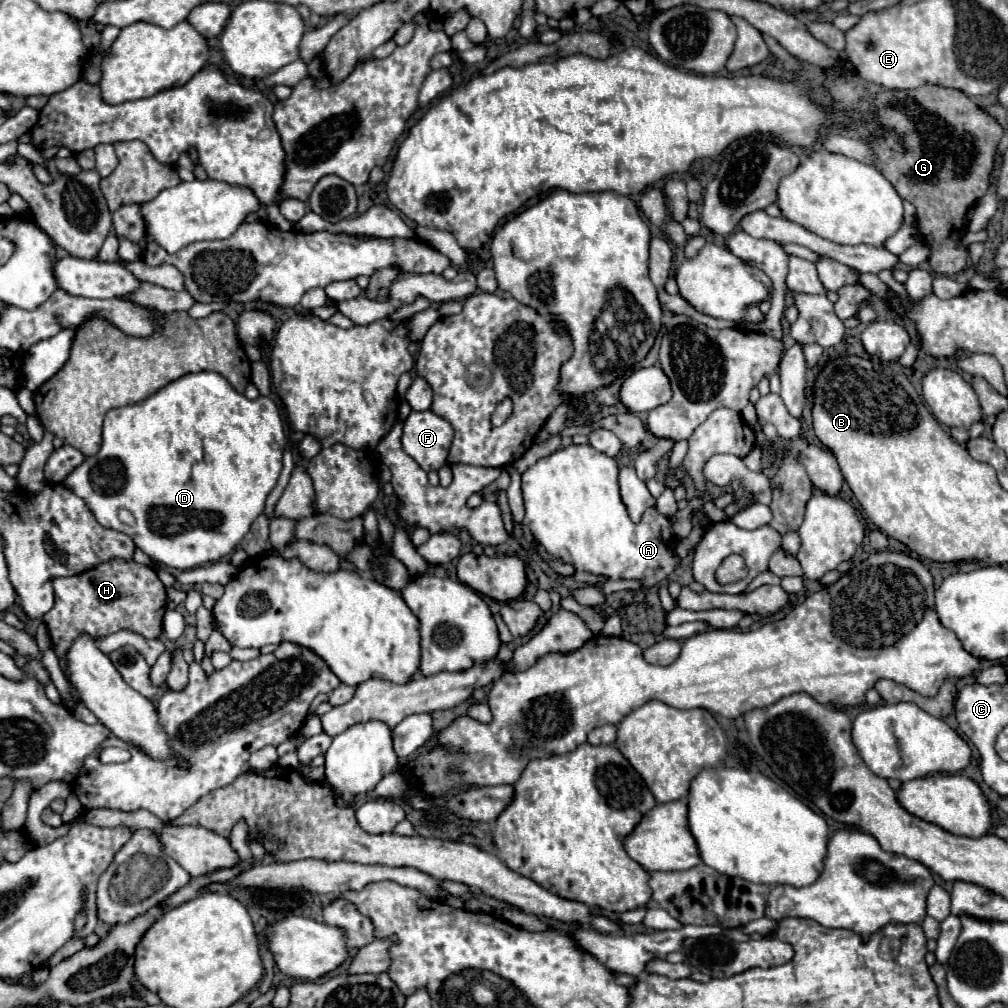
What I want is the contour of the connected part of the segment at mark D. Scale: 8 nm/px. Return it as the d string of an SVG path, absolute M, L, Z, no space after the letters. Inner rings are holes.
M196 372L196 374L186 374L186 376L166 384L164 388L160 388L146 400L140 400L136 404L122 406L122 408L112 408L104 418L100 452L92 458L86 458L80 466L76 466L64 478L62 484L86 502L86 506L90 508L94 518L104 528L112 528L112 530L128 534L134 540L134 544L138 548L142 548L152 560L160 562L166 568L192 570L192 568L204 566L206 562L218 562L222 556L228 556L238 548L240 540L250 530L250 524L264 512L266 496L276 486L276 480L282 470L282 457L286 444L288 444L288 438L284 432L284 421L275 401L270 400L268 396L258 396L256 400L248 400L244 394L236 392L228 384L228 380L224 380L224 376L220 376L216 372Z

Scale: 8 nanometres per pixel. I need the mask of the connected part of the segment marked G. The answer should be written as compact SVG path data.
M932 84L914 90L888 90L874 96L872 104L878 108L876 112L878 120L888 132L882 140L872 142L872 150L876 154L874 166L892 182L900 198L910 200L916 206L918 230L924 236L926 244L932 248L928 260L932 270L944 276L954 276L966 266L966 248L958 246L958 240L966 230L964 226L966 212L988 190L994 152L1004 130L992 116L988 116L982 108L978 108L960 90L932 86Z

